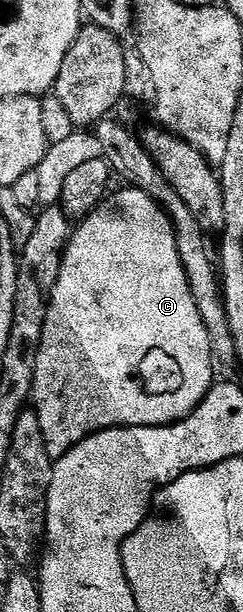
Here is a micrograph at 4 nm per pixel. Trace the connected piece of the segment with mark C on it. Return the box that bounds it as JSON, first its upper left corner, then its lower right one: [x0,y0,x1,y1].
[32,186,216,462]

